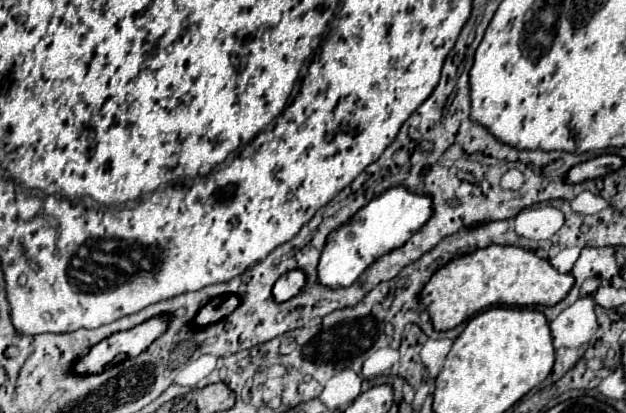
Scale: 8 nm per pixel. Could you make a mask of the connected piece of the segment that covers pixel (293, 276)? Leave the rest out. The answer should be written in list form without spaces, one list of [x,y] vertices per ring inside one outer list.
[[[300,271],[286,273],[286,275],[282,275],[282,277],[274,283],[274,287],[272,287],[272,297],[274,297],[276,303],[288,301],[288,299],[296,297],[304,285],[306,285],[304,273],[300,273]]]

